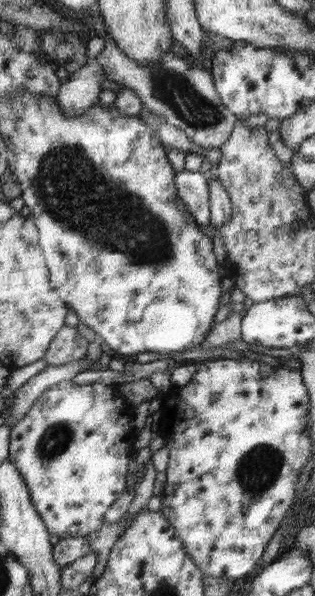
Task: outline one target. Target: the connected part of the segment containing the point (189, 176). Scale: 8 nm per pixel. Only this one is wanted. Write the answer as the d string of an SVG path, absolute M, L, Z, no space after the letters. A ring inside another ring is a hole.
M190 171L177 172L177 196L185 202L185 207L202 226L210 227L209 177L204 173Z

